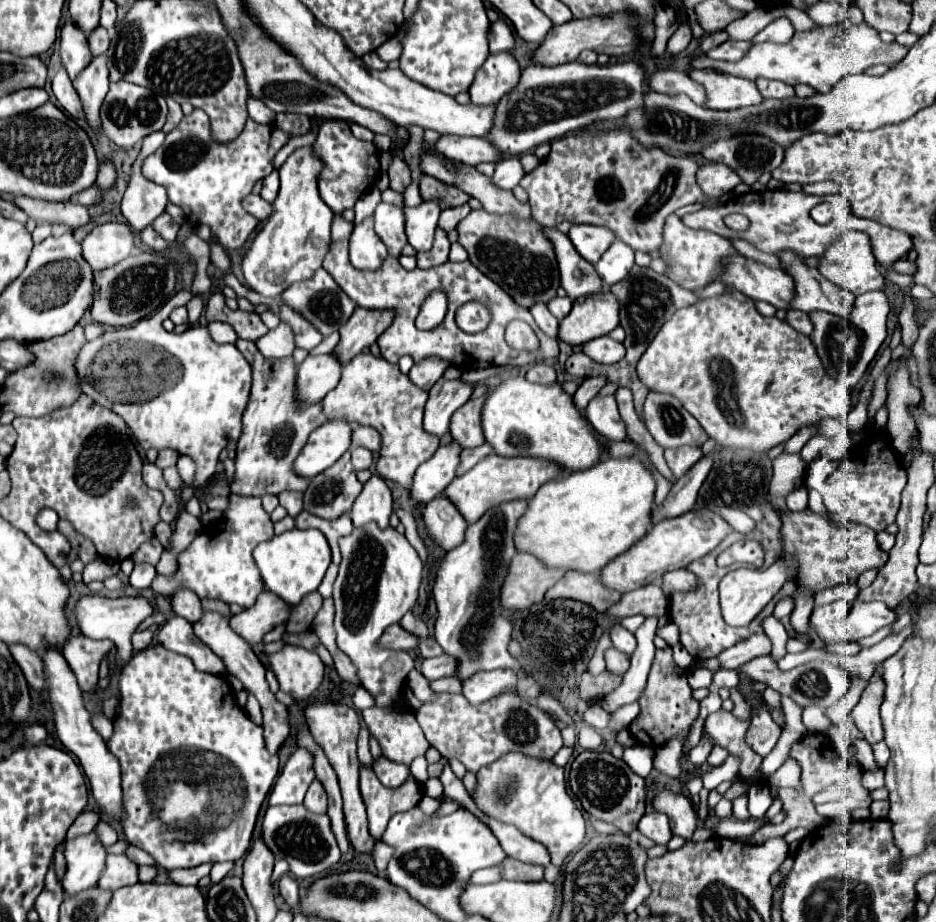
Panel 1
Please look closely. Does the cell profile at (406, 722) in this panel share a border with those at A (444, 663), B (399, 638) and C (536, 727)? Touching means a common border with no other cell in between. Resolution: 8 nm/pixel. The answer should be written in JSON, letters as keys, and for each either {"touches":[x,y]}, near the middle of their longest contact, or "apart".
{"A":"apart","B":"apart","C":{"touches":[421,729]}}

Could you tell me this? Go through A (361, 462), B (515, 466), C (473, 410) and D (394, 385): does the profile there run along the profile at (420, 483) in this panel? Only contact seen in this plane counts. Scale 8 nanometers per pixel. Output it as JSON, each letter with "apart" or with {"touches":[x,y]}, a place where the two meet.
{"A":"apart","B":{"touches":[448,484]},"C":{"touches":[457,444]},"D":{"touches":[419,466]}}

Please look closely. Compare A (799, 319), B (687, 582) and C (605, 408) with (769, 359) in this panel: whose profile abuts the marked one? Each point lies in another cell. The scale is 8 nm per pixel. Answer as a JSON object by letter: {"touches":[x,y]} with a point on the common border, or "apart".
{"A":{"touches":[794,328]},"B":"apart","C":"apart"}

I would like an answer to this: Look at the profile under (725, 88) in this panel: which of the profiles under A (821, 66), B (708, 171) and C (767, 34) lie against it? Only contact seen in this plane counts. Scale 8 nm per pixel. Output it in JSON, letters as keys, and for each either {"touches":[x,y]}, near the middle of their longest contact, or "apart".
{"A":{"touches":[725,72]},"B":"apart","C":"apart"}

